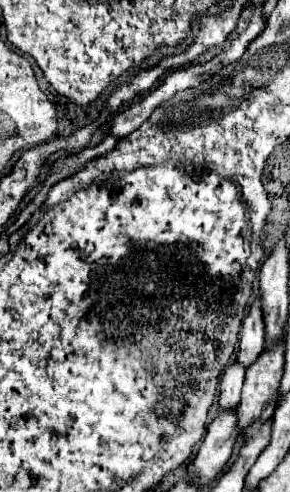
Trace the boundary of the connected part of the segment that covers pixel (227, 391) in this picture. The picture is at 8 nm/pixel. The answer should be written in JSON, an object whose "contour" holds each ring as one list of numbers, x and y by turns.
{"contour":[[234,360,226,370,224,374,220,376,220,388,218,388,218,402,222,408,230,410,230,408,236,408,240,404,240,390,242,390,242,382,244,382,244,374,246,374,246,368]]}

